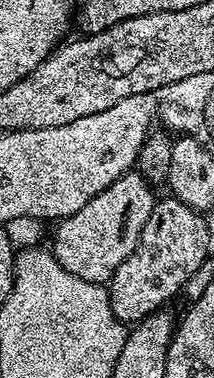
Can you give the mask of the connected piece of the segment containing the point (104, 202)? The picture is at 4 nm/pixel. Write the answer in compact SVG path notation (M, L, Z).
M131 173L122 175L104 193L96 193L84 209L76 209L66 219L57 224L54 231L52 250L56 261L68 273L80 277L80 281L92 281L103 285L109 284L110 278L128 261L132 249L140 241L140 233L144 233L144 225L148 225L148 217L156 202L155 188L147 183L143 175Z

